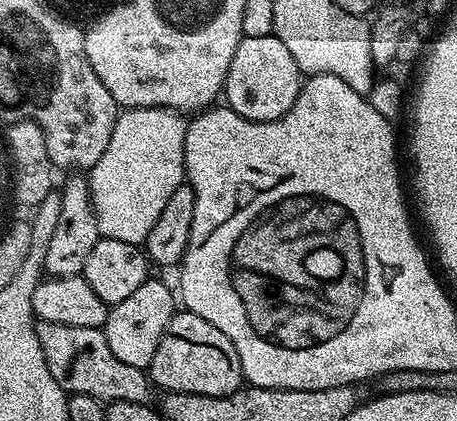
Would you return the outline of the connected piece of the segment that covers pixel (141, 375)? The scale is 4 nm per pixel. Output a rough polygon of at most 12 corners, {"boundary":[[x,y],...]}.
{"boundary":[[38,321],[66,394],[151,404],[147,370],[116,359],[102,329]]}

